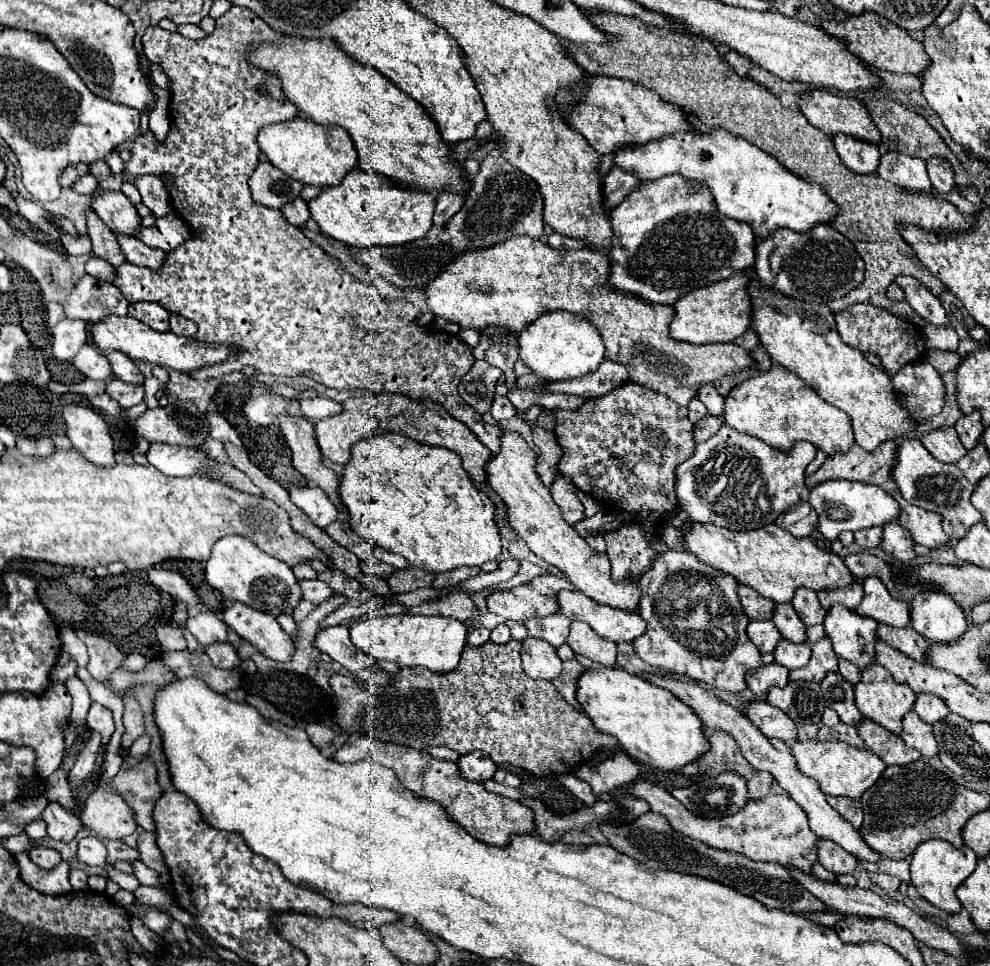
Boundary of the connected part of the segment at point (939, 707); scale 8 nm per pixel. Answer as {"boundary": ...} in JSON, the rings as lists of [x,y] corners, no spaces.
{"boundary":[[[918,694],[912,710],[920,716],[920,720],[924,720],[928,724],[936,724],[936,722],[944,720],[944,716],[948,716],[948,708],[944,706],[944,700],[940,700],[938,696],[932,696],[932,694]]]}

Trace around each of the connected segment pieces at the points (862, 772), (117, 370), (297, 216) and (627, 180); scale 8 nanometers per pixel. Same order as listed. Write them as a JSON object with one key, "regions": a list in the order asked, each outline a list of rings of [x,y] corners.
{"regions":[[[[798,740],[790,744],[792,756],[798,764],[798,770],[820,784],[820,790],[826,796],[848,796],[860,798],[884,772],[886,764],[872,754],[870,750],[858,750],[842,742],[816,742],[816,740]]],[[[112,352],[111,361],[109,362],[116,378],[120,378],[124,382],[130,382],[130,384],[142,384],[144,382],[144,378],[142,378],[140,370],[136,368],[136,364],[128,356],[124,356],[122,352]]],[[[296,198],[294,202],[286,204],[282,208],[282,214],[284,218],[292,224],[292,226],[298,226],[298,228],[304,228],[304,224],[310,220],[310,214],[308,214],[308,206],[302,198]]],[[[614,166],[606,176],[604,176],[604,196],[606,196],[606,206],[614,208],[620,204],[636,184],[642,182],[638,176],[632,172],[624,172],[622,168]]]]}

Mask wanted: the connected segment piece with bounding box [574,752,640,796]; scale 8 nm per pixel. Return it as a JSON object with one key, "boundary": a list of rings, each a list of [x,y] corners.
{"boundary":[[[616,752],[596,768],[580,766],[574,774],[586,780],[592,786],[592,792],[600,796],[604,792],[614,792],[626,784],[632,784],[640,776],[640,766],[632,758],[628,758],[628,754]]]}

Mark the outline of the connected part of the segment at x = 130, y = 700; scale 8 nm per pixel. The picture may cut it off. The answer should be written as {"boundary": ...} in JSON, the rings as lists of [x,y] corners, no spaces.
{"boundary":[[[133,696],[124,698],[123,725],[125,732],[121,740],[121,748],[127,750],[133,742],[145,733],[143,713]]]}

